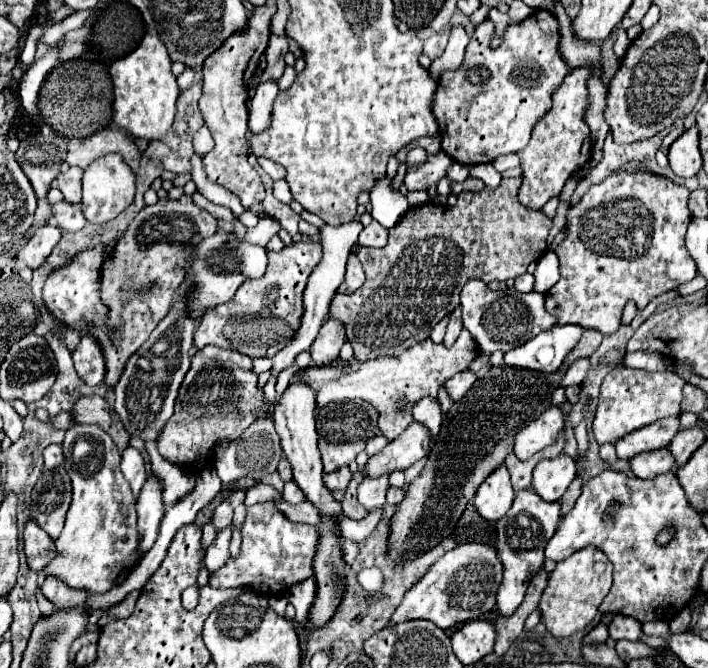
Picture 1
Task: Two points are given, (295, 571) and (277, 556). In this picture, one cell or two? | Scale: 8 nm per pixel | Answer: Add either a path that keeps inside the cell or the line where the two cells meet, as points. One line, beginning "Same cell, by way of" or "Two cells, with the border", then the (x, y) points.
Same cell, by way of (295, 564)

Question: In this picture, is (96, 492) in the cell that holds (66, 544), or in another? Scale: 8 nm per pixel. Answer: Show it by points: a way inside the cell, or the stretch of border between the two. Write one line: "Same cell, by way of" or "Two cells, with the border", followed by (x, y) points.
Same cell, by way of (71, 545)

